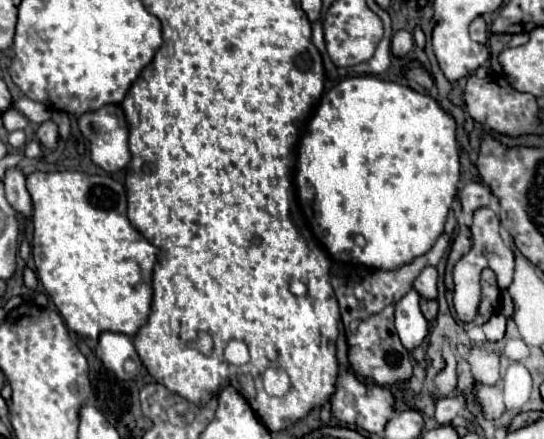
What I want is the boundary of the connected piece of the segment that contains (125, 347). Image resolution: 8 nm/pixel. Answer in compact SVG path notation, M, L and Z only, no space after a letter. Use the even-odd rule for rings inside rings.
M105 331L101 337L99 337L99 345L97 345L97 357L103 361L105 369L113 371L119 379L133 379L135 375L129 375L125 373L123 369L123 363L125 359L139 359L137 357L137 351L133 347L133 339L127 337L127 335L121 335L121 333L109 333Z

